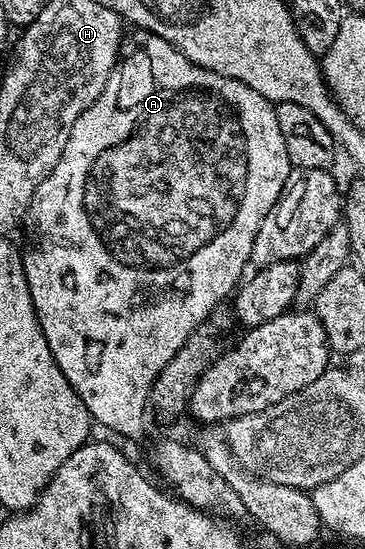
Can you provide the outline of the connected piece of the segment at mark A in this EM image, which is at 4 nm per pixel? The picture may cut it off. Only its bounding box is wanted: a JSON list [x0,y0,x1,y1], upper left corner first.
[21,32,291,440]

